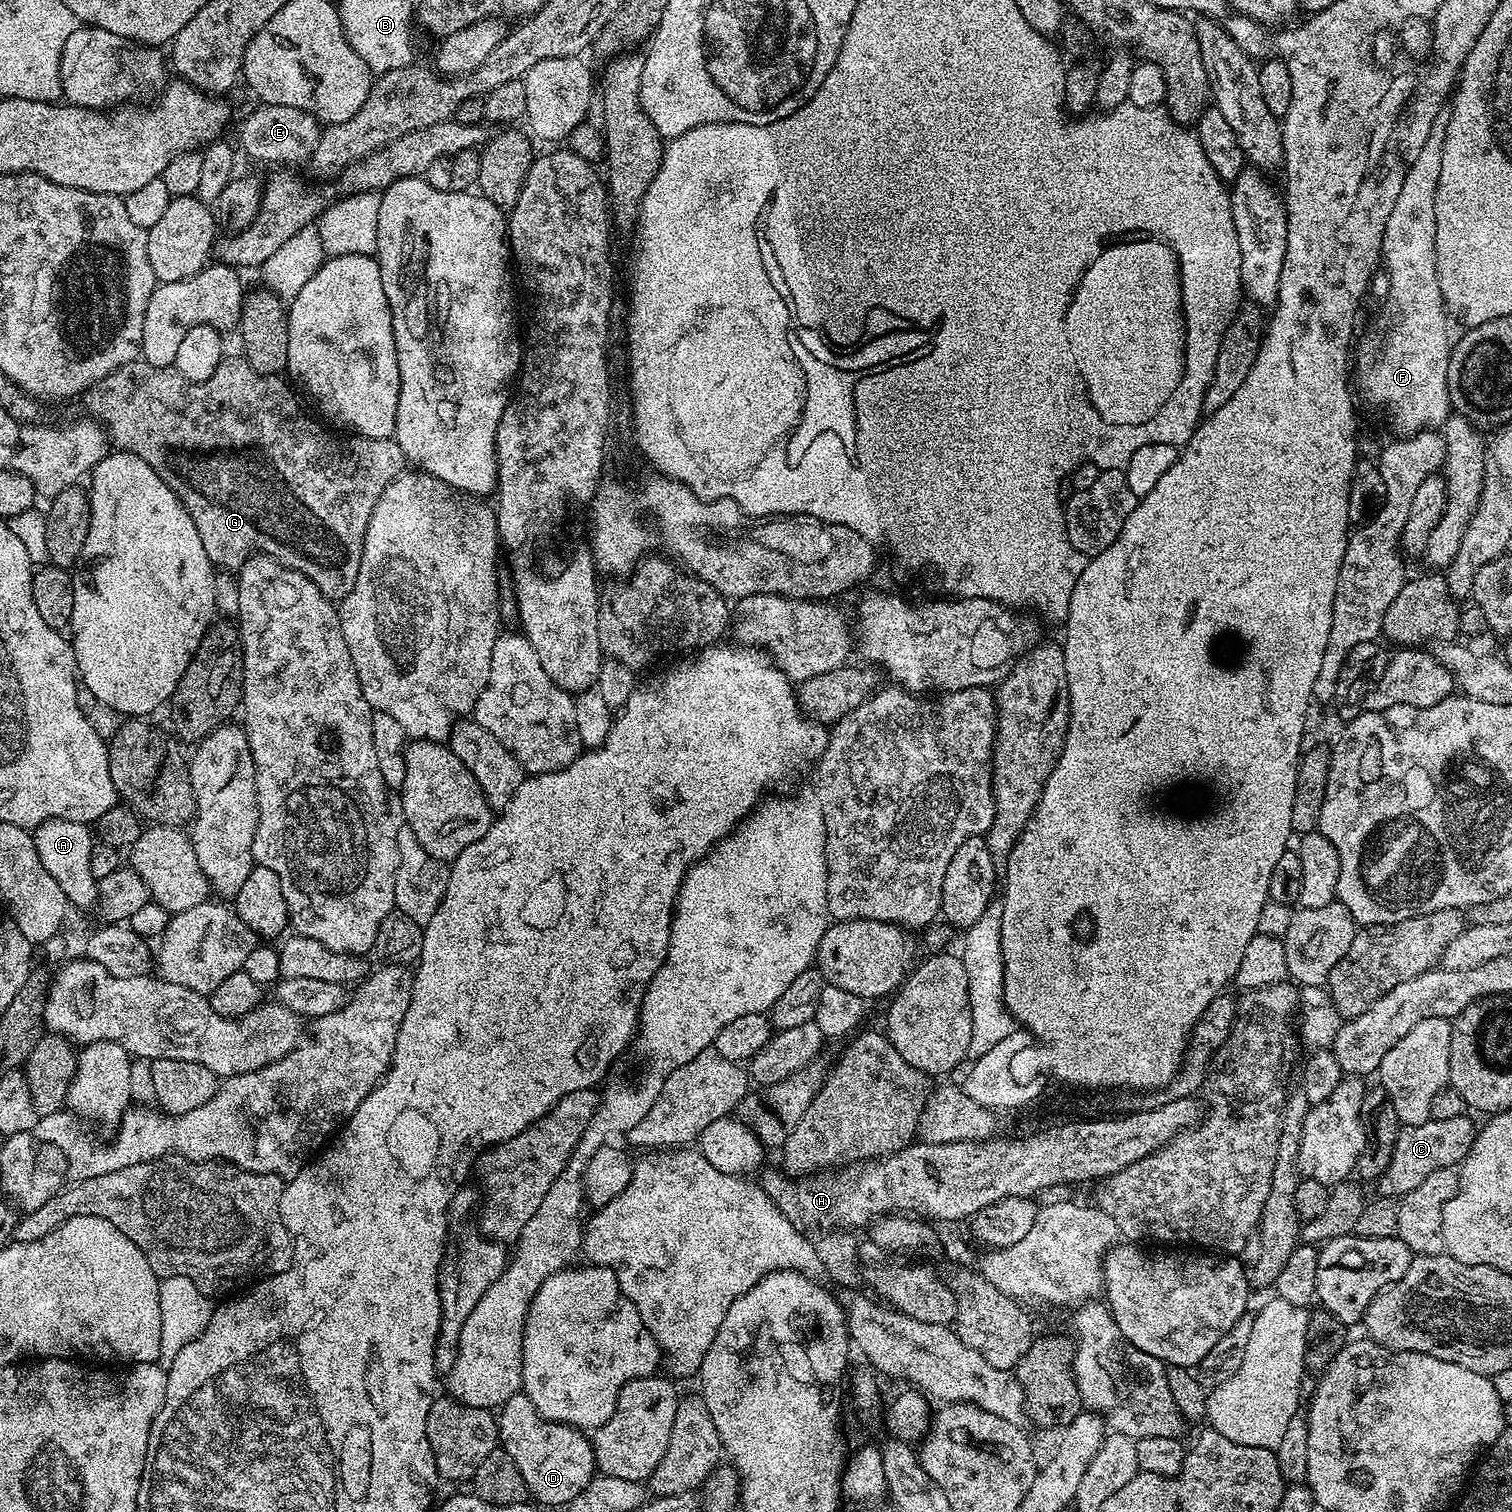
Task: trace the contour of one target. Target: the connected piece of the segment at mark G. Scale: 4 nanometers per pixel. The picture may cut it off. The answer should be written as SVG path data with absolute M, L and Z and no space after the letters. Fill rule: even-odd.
M137 358L131 360L129 364L115 368L107 378L91 389L87 397L89 398L88 408L93 412L89 413L102 425L107 439L117 449L132 452L138 458L142 458L142 462L146 462L146 466L150 466L150 470L154 470L154 474L158 474L158 478L162 478L162 482L166 482L166 486L174 490L174 494L190 514L198 530L198 538L202 538L206 558L210 558L210 562L217 569L239 570L253 554L273 556L288 568L306 574L306 578L310 578L310 582L314 582L314 586L322 590L326 599L339 602L350 594L350 590L354 590L354 582L358 578L358 566L362 566L362 550L366 542L366 528L370 526L370 514L374 514L374 506L378 498L382 498L386 486L390 486L390 482L394 482L396 477L405 471L406 461L395 439L366 438L355 434L335 436L334 433L327 432L319 424L321 423L319 419L311 420L304 413L299 398L292 393L293 385L287 379L284 379L285 381L280 379L284 378L279 375L258 374L258 370L250 367L248 361L243 358L237 358L237 360L225 358L221 360L218 370L210 374L210 378L202 382L190 382L181 372L172 368L150 366L150 362Z

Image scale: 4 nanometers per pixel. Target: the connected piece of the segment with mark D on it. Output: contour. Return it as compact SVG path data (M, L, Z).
M523 1391L515 1392L507 1402L500 1405L498 1421L499 1447L503 1448L506 1454L510 1454L510 1458L514 1458L514 1466L518 1466L519 1472L522 1473L522 1479L528 1487L528 1495L537 1505L571 1505L572 1500L578 1494L582 1494L582 1490L586 1490L592 1477L597 1475L598 1469L591 1439L581 1429L542 1418L534 1402L530 1402L530 1398L524 1395Z

